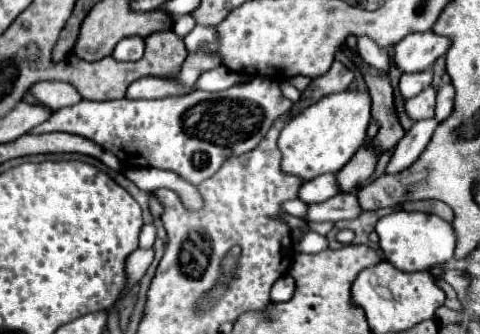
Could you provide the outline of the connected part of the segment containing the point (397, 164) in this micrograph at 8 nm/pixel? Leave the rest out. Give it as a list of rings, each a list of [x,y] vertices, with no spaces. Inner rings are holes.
[[[427,119],[427,121],[417,121],[407,133],[405,137],[397,143],[391,161],[385,169],[385,173],[393,175],[393,173],[401,173],[403,169],[407,169],[409,165],[413,165],[413,161],[417,161],[419,153],[427,147],[433,131],[437,127],[435,119]]]

